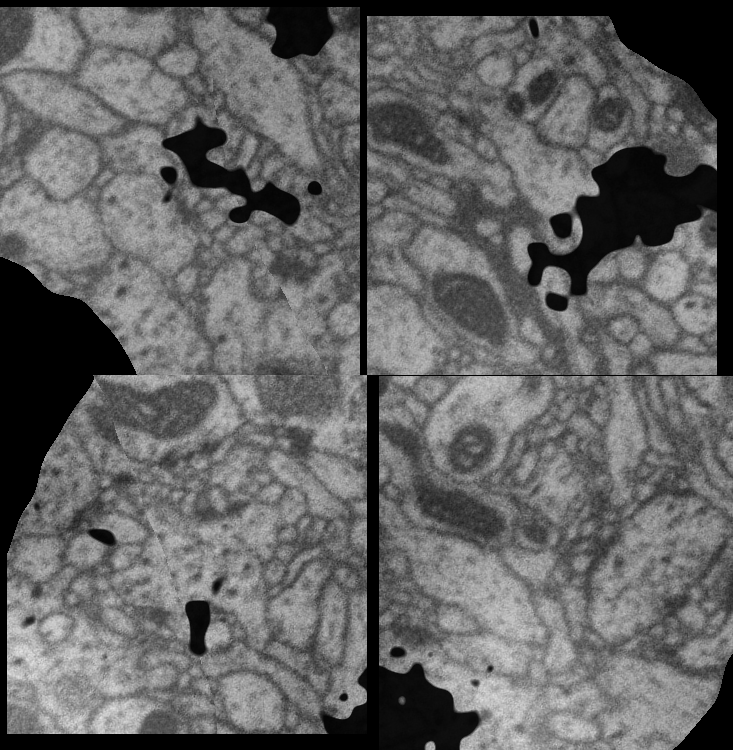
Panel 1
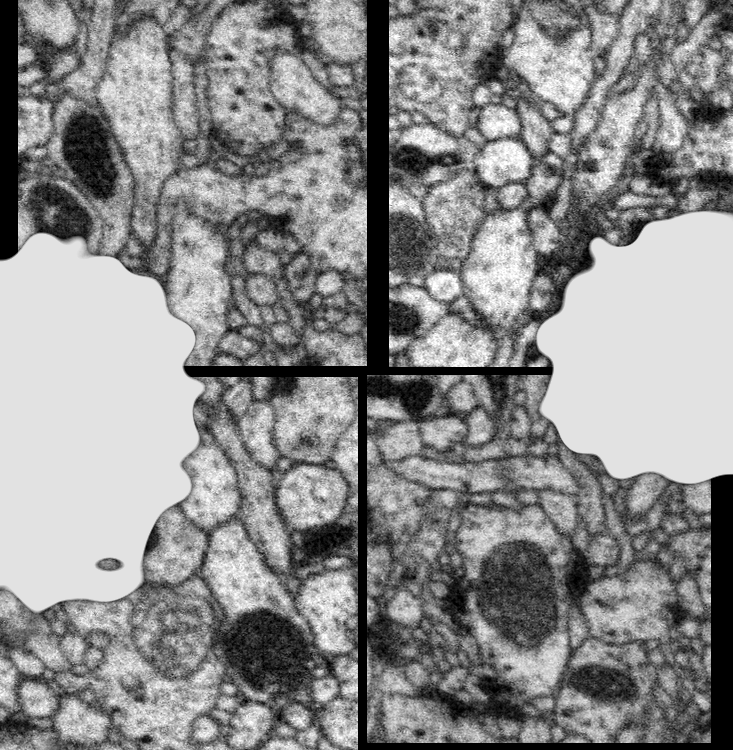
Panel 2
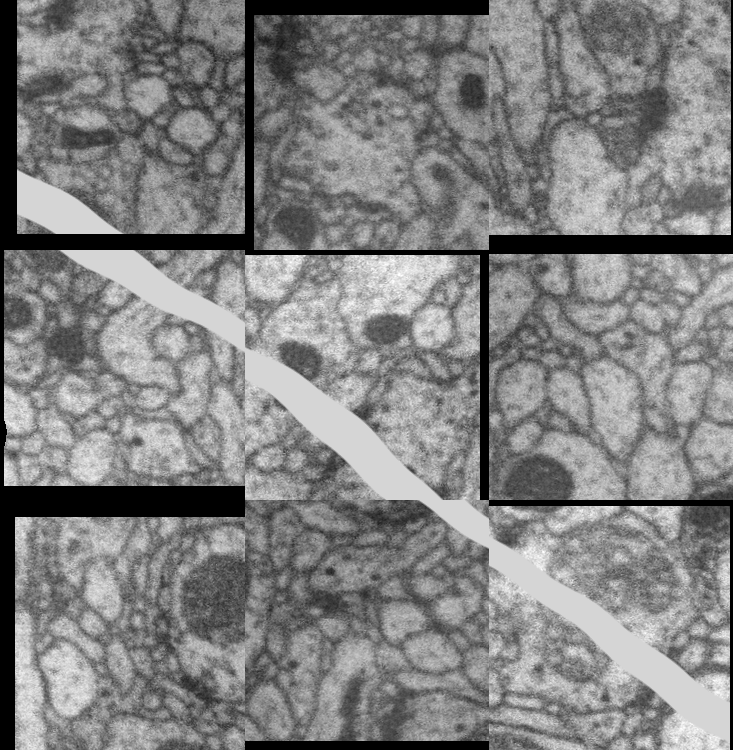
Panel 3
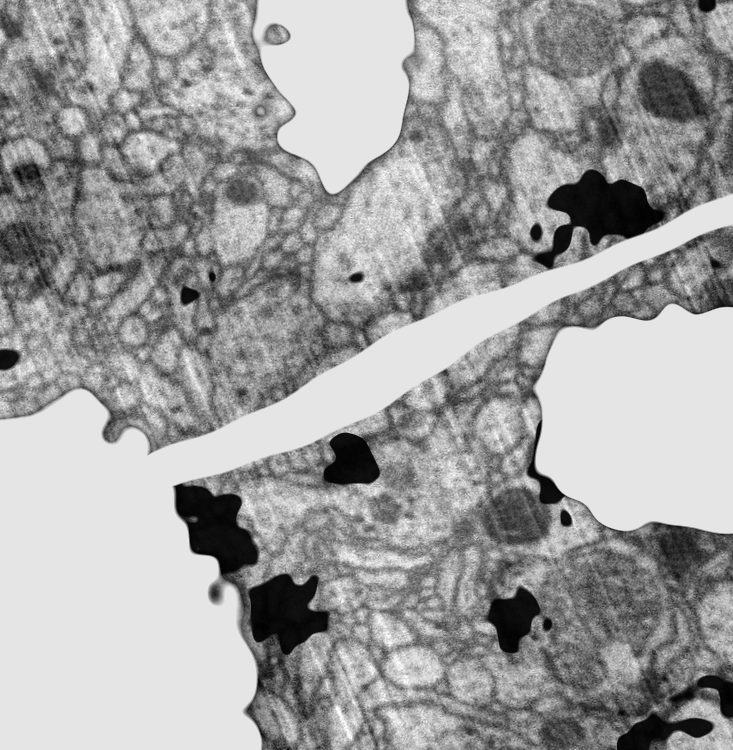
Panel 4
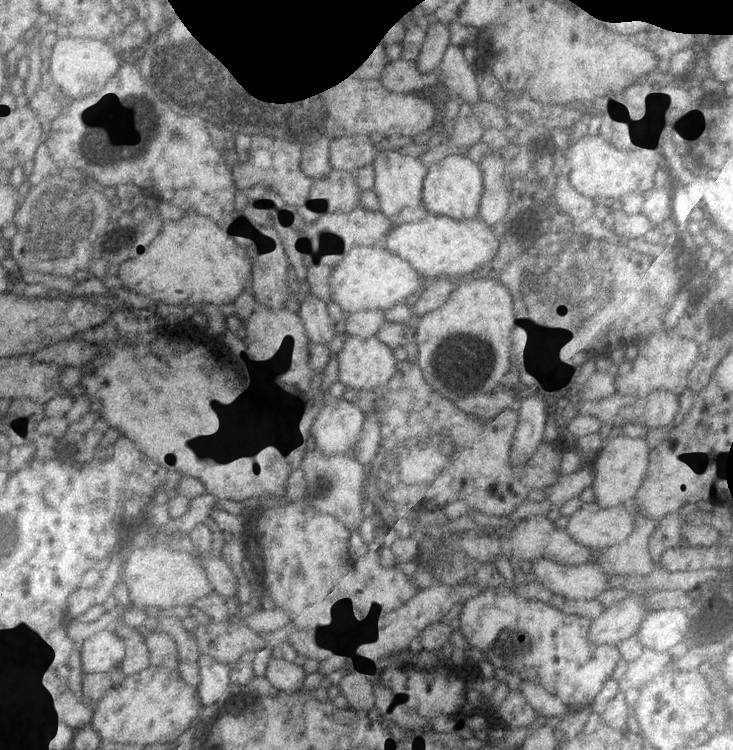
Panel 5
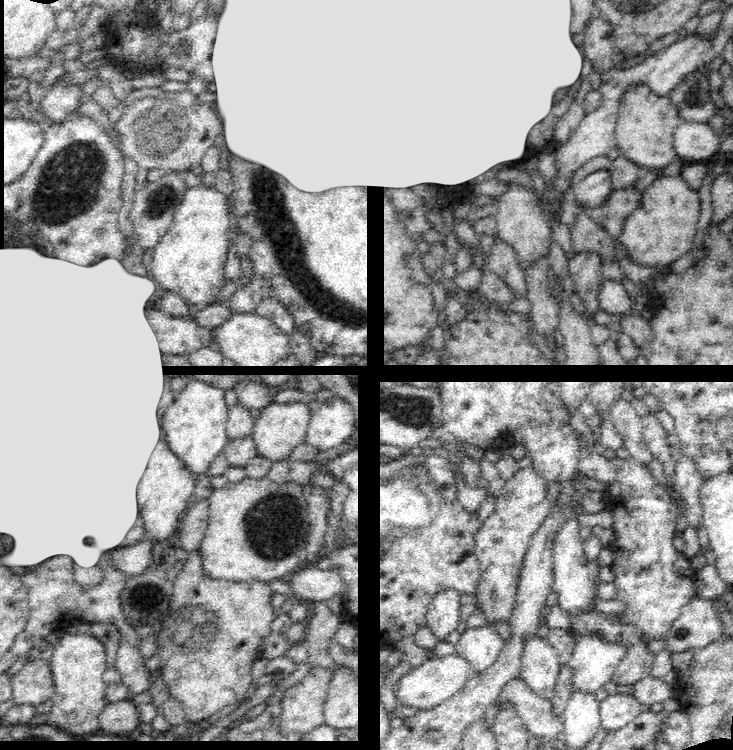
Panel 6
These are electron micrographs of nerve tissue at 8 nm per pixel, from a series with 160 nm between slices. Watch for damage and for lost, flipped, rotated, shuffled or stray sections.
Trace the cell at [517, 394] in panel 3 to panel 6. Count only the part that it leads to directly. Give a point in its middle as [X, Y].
[280, 427]

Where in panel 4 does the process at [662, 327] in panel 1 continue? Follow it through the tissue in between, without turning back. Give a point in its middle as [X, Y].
[139, 75]

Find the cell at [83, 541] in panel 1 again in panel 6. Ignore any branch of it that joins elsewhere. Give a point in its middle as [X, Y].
[433, 684]

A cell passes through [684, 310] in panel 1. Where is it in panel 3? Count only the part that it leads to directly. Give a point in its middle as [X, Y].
[147, 96]

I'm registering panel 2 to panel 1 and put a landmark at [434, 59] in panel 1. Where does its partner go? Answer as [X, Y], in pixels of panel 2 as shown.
[433, 490]

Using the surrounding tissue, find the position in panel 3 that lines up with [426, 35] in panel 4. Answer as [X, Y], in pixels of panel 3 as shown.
[477, 50]

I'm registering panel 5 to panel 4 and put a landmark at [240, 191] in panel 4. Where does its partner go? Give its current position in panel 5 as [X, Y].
[158, 570]

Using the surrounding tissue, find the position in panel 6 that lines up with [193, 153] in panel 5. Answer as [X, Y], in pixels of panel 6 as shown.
[84, 259]

